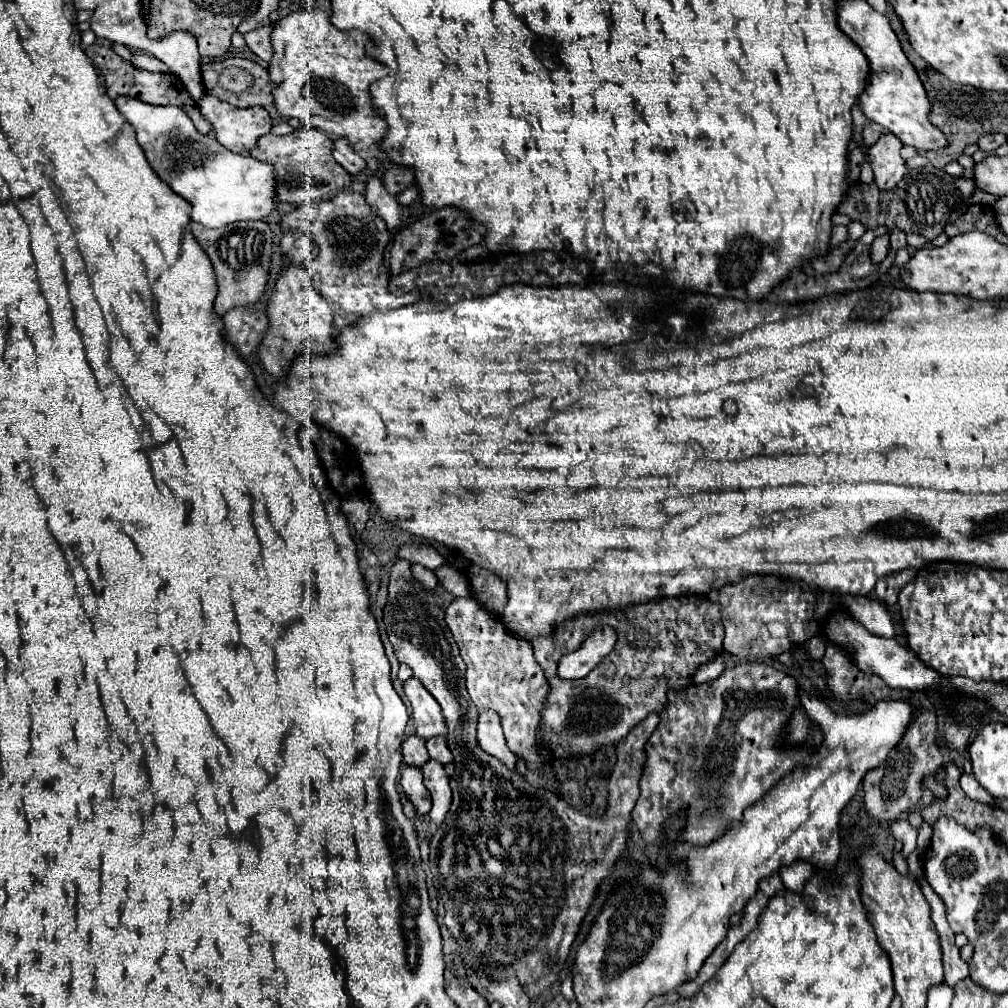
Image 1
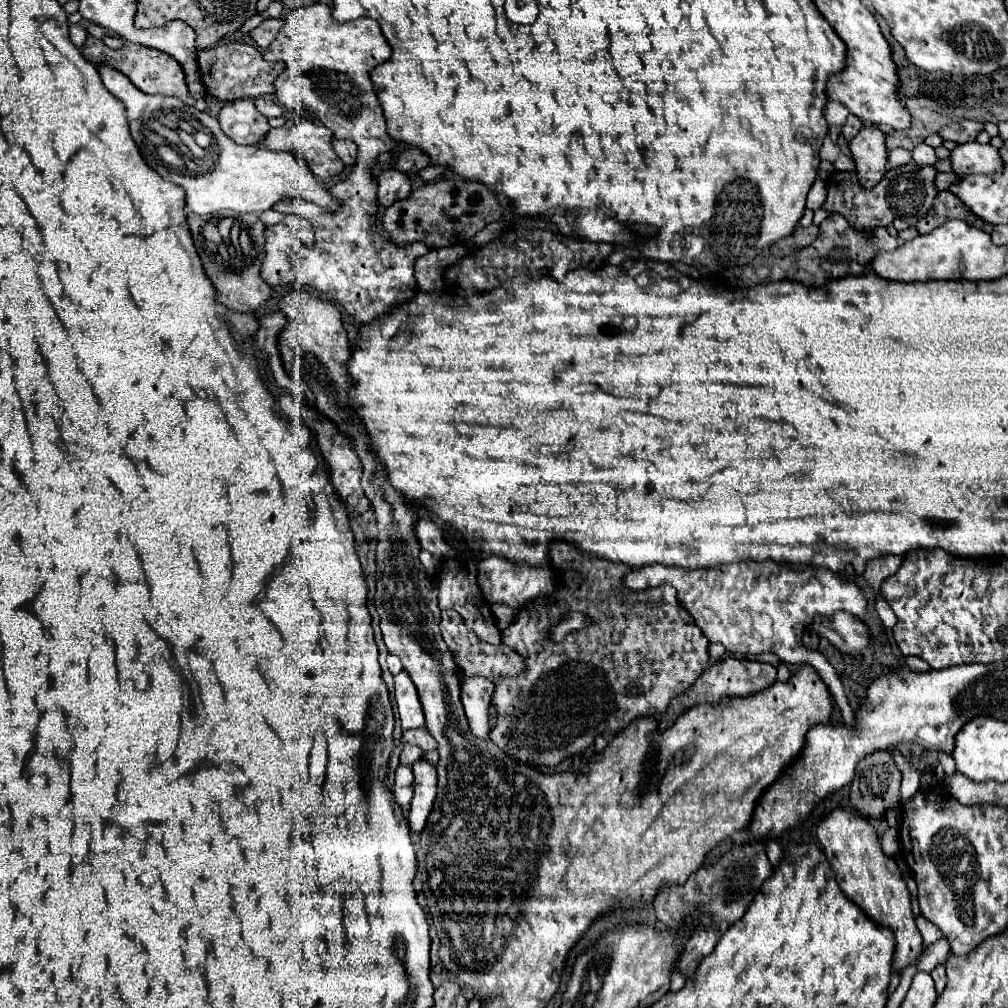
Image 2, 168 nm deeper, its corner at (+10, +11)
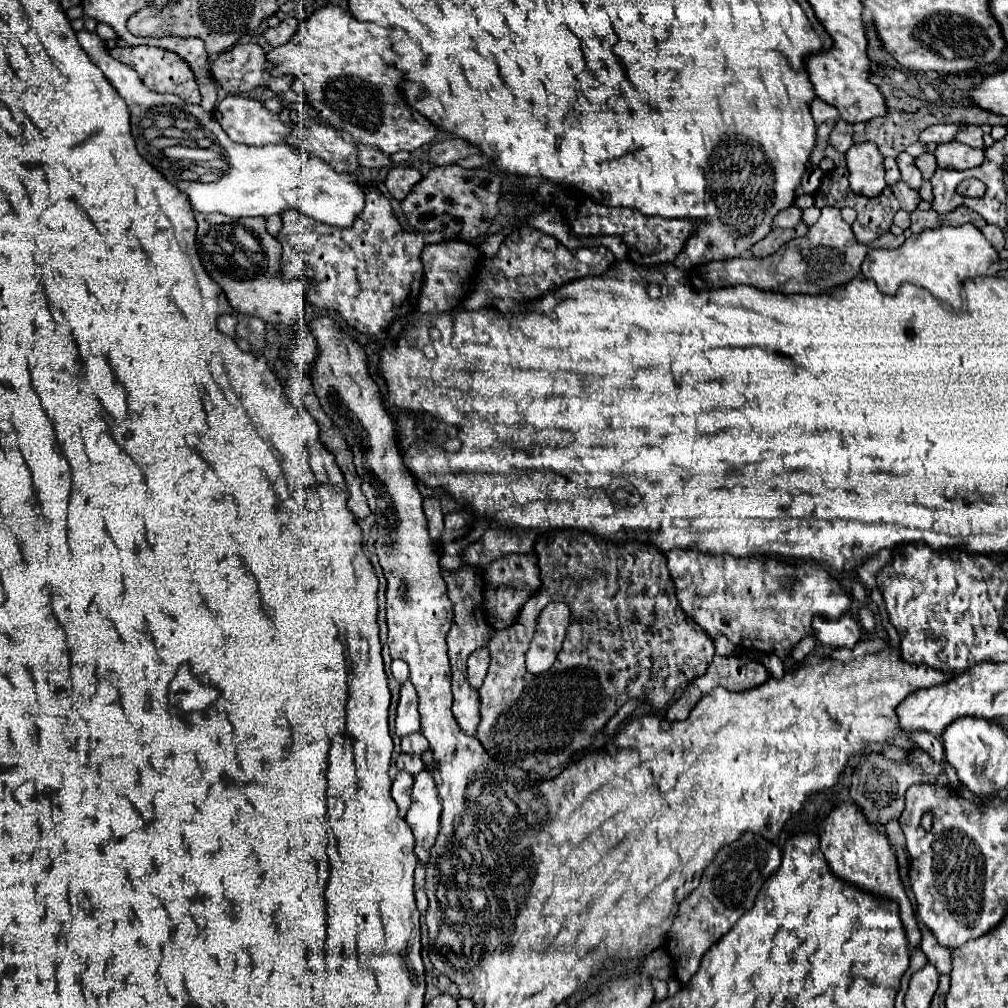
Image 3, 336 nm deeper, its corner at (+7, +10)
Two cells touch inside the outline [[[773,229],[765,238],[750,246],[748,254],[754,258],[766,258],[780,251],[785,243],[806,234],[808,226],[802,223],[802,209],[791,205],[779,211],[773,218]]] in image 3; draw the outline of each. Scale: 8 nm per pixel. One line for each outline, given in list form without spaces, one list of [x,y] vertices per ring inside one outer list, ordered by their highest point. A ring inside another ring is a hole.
[[[794,205],[779,211],[773,218],[773,227],[778,228],[794,228],[799,223],[802,223],[802,209]]]
[[[799,223],[794,228],[789,229],[774,227],[760,242],[749,247],[748,254],[754,258],[772,256],[775,252],[780,251],[785,243],[790,242],[793,238],[806,234],[807,229],[808,226],[803,223]]]

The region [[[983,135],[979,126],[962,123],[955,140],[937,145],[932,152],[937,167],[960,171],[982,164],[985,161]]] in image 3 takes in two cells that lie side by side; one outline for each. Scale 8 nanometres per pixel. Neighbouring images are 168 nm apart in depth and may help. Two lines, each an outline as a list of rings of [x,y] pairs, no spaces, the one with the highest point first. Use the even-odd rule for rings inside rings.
[[[962,123],[962,127],[955,133],[955,140],[967,144],[973,148],[984,149],[982,129],[975,125],[969,123]]]
[[[958,140],[939,144],[934,151],[937,167],[941,169],[960,171],[974,168],[985,161],[984,149],[973,148]]]

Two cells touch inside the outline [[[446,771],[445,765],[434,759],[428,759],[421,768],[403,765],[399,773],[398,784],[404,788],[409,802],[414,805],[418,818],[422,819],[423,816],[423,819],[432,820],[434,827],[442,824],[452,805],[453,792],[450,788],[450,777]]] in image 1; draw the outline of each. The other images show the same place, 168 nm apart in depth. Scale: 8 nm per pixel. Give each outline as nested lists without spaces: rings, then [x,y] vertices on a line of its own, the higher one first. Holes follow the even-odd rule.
[[[428,759],[421,766],[424,784],[432,802],[427,820],[432,820],[434,827],[442,824],[452,805],[453,792],[450,788],[450,777],[446,771],[445,765],[434,759]]]
[[[403,765],[399,773],[398,784],[401,785],[407,798],[414,805],[418,818],[426,819],[432,807],[431,796],[424,784],[421,768]]]

